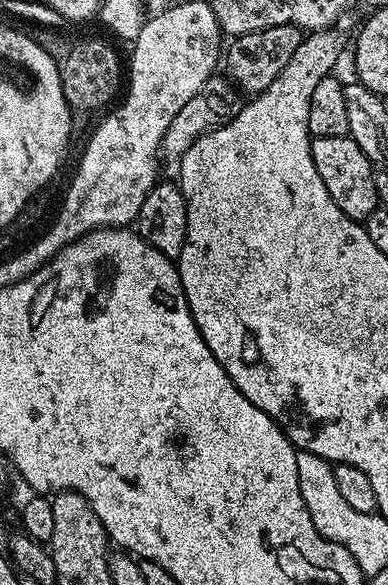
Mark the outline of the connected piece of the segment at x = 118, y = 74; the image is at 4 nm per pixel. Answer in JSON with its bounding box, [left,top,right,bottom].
[23,21,123,113]

